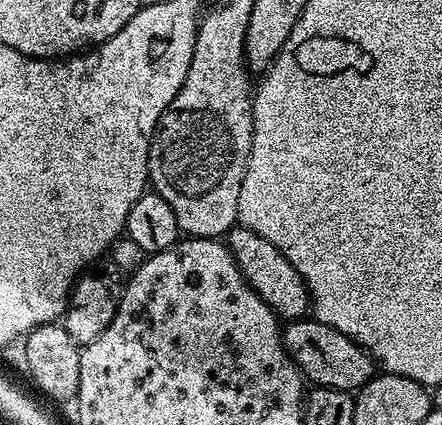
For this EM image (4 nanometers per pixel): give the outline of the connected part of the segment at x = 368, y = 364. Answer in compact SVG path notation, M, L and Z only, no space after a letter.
M302 318L288 321L284 325L281 340L285 344L286 354L310 385L353 394L375 375L375 361L365 349L347 338L347 334L339 334L339 330L318 320Z

